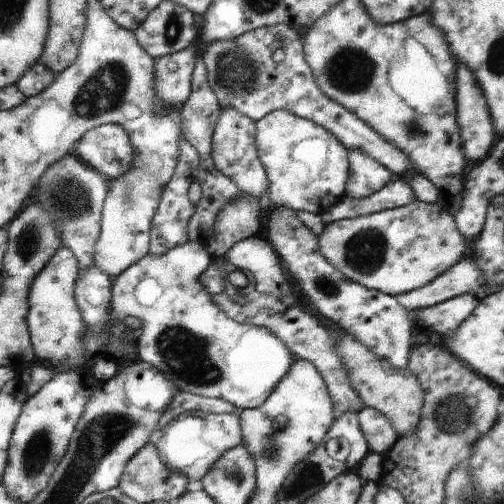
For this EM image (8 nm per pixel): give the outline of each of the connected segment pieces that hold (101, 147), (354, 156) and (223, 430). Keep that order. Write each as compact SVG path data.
M104 124L94 128L73 149L80 158L96 168L100 174L106 174L108 178L120 178L126 170L132 170L132 162L136 160L136 148L132 145L131 136L118 124Z
M360 150L350 151L350 177L348 178L346 194L349 198L367 198L381 190L395 178L387 167L372 160Z
M181 414L168 422L162 430L156 431L150 443L159 451L163 462L171 470L184 474L188 478L188 483L202 481L204 474L207 474L228 450L243 444L242 424L236 414Z

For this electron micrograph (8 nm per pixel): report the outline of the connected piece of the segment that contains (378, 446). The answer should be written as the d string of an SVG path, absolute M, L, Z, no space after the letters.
M365 407L357 414L359 426L368 442L369 451L384 455L399 440L390 420L374 410Z

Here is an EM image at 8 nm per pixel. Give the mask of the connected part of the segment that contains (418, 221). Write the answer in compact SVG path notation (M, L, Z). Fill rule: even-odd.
M415 201L326 225L319 237L319 250L346 279L396 296L427 286L455 266L468 248L462 236L455 218L445 208L438 203Z

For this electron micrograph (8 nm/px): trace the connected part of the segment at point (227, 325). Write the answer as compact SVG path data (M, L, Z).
M191 239L162 256L150 256L149 253L112 280L110 310L118 322L122 322L123 313L142 320L136 360L152 364L172 382L176 392L186 391L200 397L226 400L239 410L258 408L288 375L288 370L294 365L294 356L270 330L234 322L212 302L212 295L200 284L200 278L211 262L206 247Z

